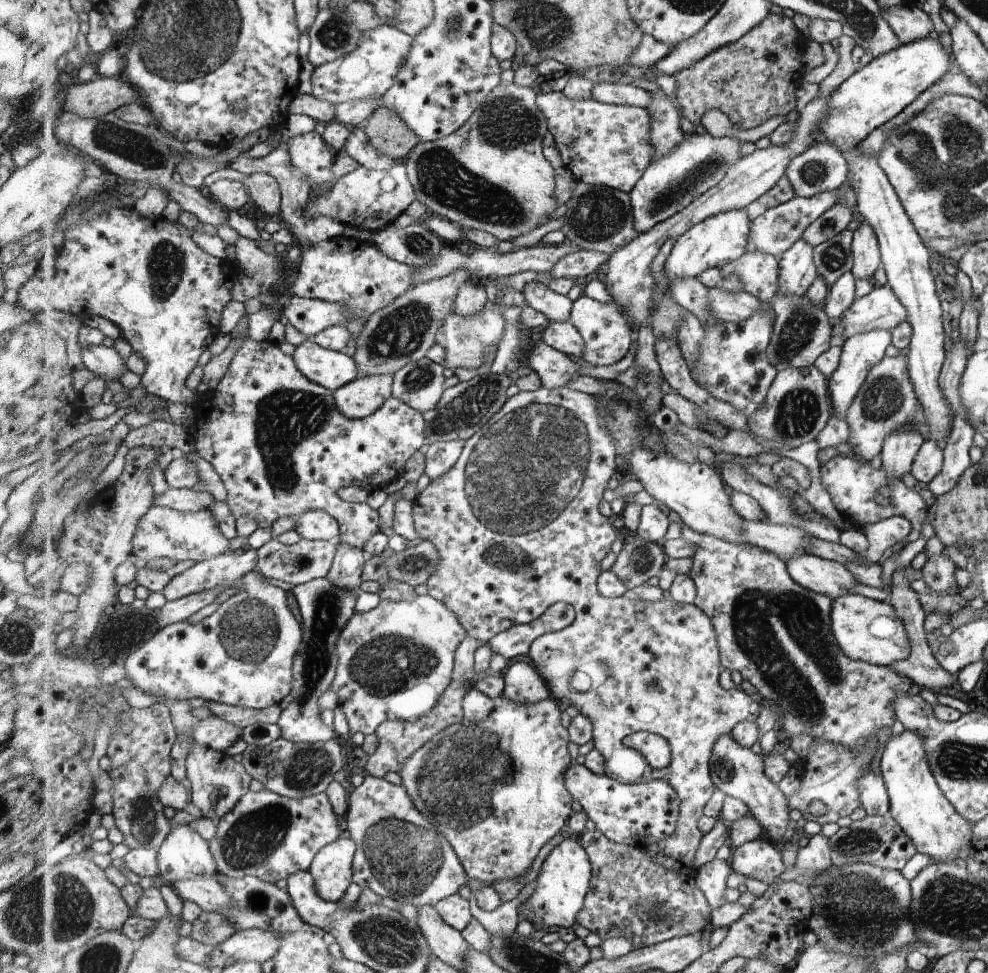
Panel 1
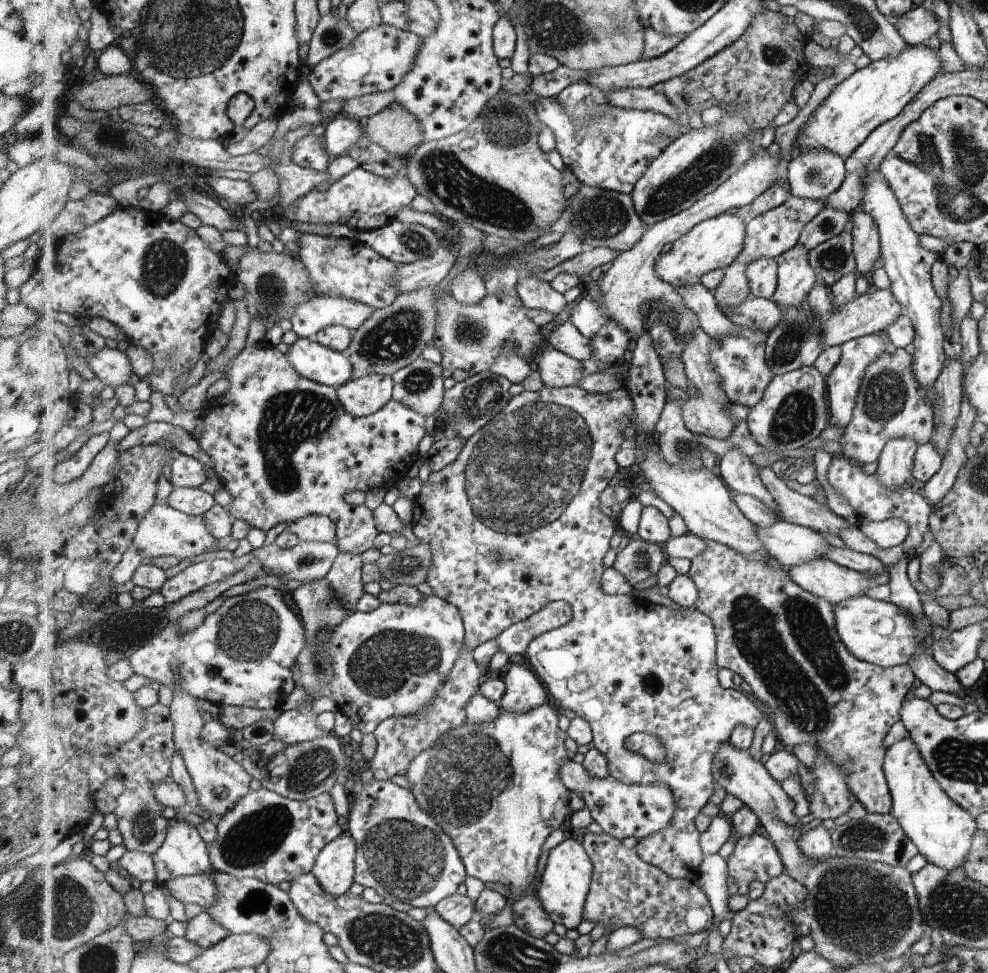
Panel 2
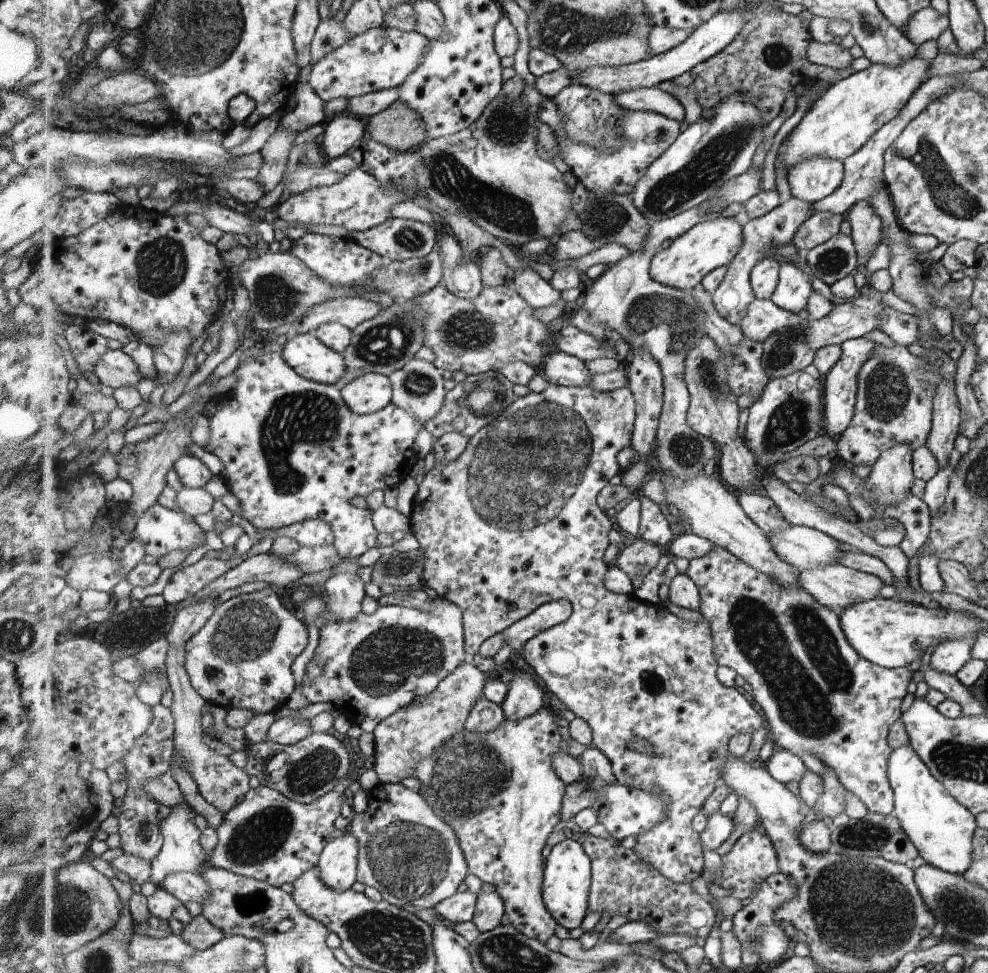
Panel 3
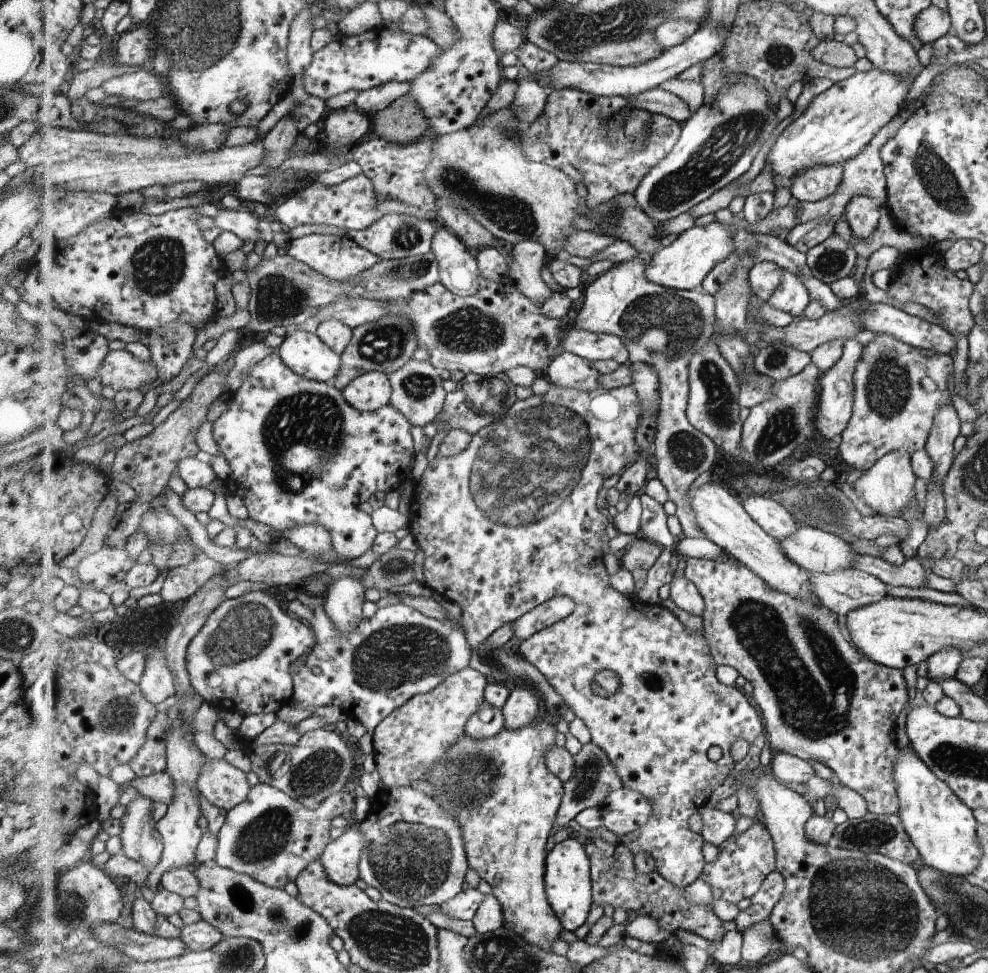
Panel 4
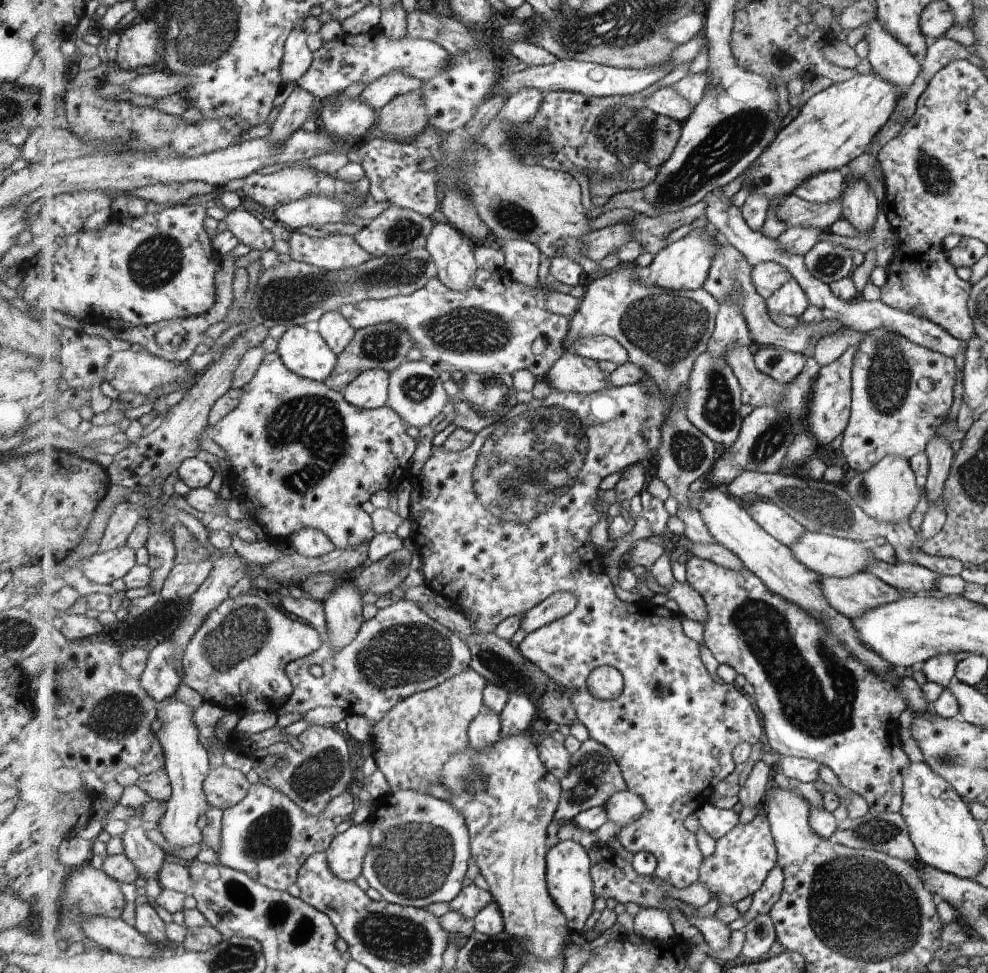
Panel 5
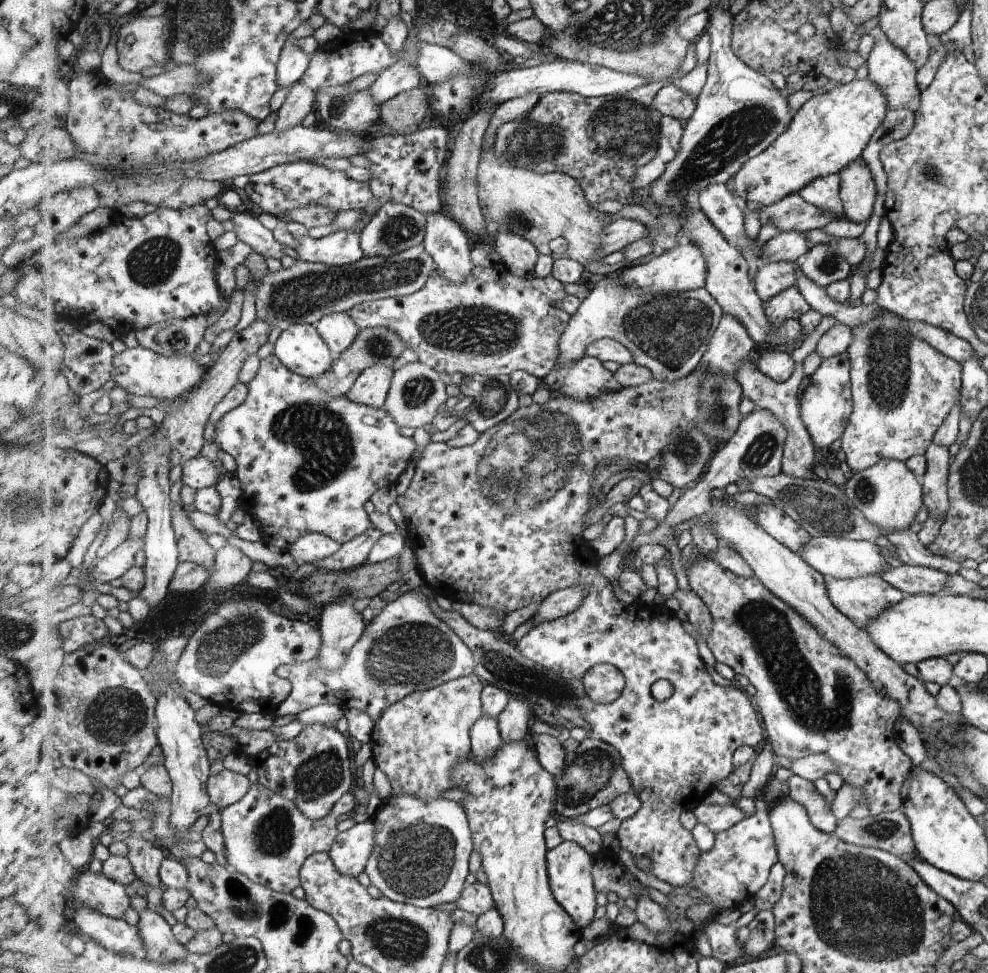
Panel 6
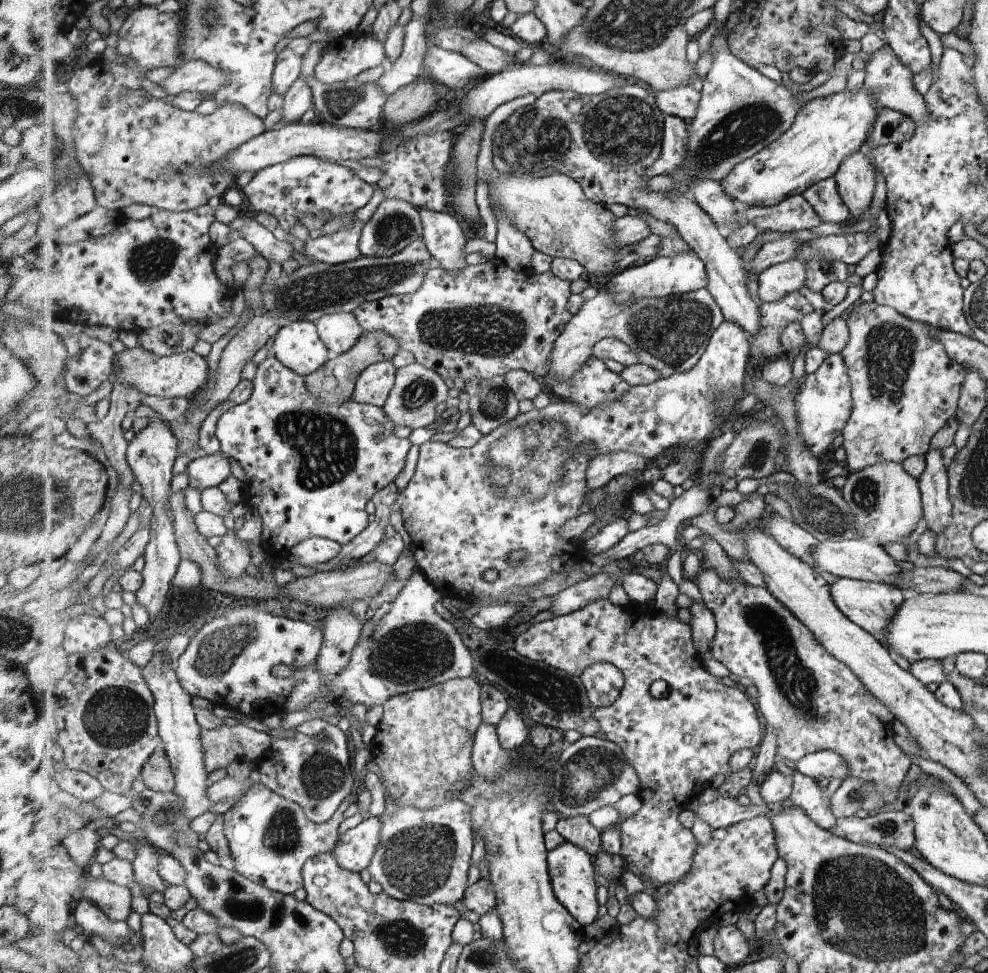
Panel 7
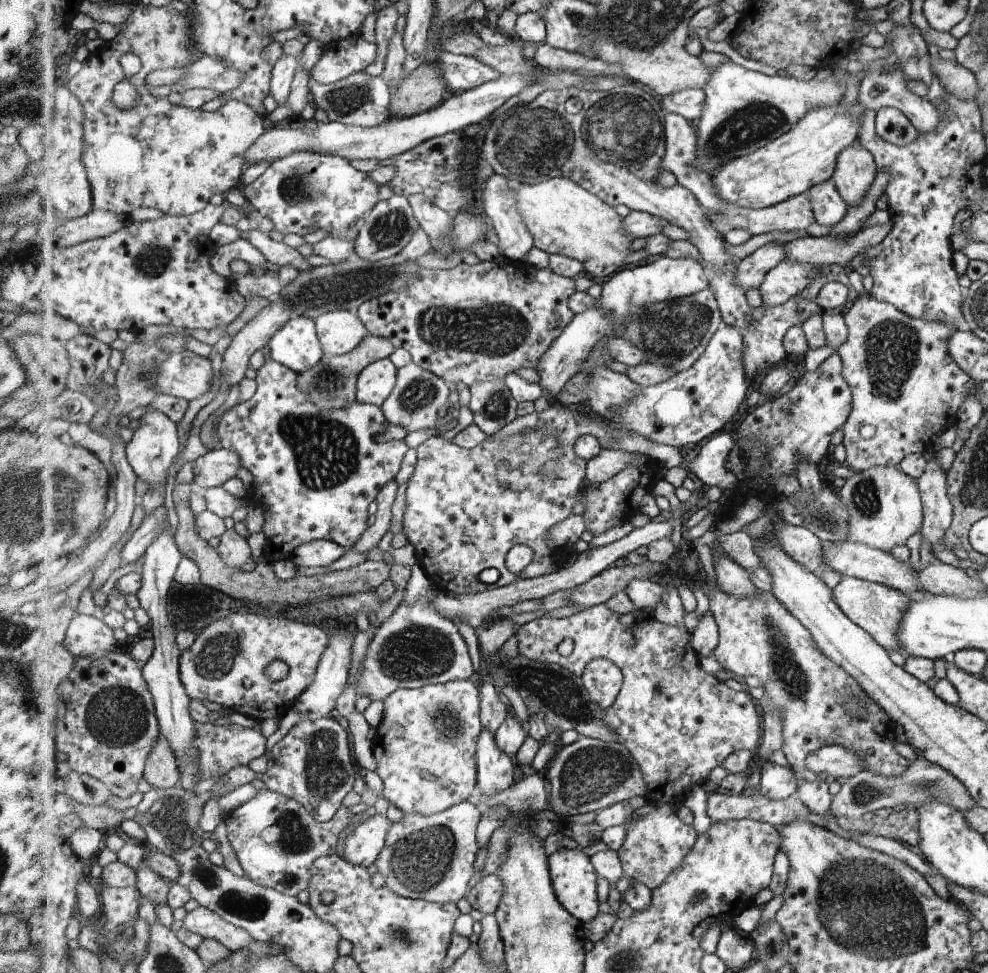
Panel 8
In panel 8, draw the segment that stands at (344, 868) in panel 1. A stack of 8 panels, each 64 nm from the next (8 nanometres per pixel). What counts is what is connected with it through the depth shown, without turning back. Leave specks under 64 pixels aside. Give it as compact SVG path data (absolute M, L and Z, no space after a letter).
M375 814L368 818L349 832L343 857L361 866L371 866L386 848L386 840L393 825L384 814Z

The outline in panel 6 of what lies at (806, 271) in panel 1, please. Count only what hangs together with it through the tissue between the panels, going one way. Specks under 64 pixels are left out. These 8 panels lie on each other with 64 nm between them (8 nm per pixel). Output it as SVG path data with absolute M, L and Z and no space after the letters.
M791 287L765 304L765 314L777 330L785 320L799 319L812 309L797 287Z

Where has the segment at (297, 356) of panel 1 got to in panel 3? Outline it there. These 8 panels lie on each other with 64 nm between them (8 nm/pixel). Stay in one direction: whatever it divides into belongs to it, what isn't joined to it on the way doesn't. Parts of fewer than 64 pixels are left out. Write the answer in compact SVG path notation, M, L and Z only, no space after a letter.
M292 332L281 351L287 364L312 381L334 385L346 373L346 358L313 333Z

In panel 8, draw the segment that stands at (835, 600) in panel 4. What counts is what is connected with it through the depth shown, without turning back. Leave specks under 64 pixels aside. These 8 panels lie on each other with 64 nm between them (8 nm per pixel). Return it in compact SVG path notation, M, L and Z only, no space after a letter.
M843 577L834 588L834 595L838 605L842 607L848 617L851 617L851 620L862 626L869 634L874 635L881 646L886 647L889 651L897 651L905 658L906 652L900 649L900 644L896 639L896 631L911 601L907 595L901 594L886 584L857 577Z

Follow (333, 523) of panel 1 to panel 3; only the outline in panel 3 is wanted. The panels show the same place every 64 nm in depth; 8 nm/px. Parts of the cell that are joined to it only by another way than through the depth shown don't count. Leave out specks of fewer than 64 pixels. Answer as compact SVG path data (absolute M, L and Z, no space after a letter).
M307 519L282 528L278 534L289 536L300 546L322 547L334 544L335 535L332 526L325 519Z

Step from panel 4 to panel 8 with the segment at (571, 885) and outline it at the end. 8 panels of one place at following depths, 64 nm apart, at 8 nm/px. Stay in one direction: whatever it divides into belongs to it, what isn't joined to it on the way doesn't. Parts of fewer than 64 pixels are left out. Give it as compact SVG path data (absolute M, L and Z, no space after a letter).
M579 846L575 849L555 851L549 856L549 861L550 875L559 902L582 923L586 924L593 920L599 914L601 902L598 895L599 876L595 872L595 865L591 857L583 854Z

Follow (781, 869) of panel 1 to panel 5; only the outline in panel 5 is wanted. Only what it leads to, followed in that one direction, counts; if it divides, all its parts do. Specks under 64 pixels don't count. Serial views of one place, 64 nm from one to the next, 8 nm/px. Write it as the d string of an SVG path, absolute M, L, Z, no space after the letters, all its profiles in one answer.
M765 803L757 808L758 814L746 824L739 823L731 832L716 841L716 851L706 857L699 871L699 883L710 888L718 904L727 906L753 896L762 888L770 872L778 865L778 846L768 818Z

